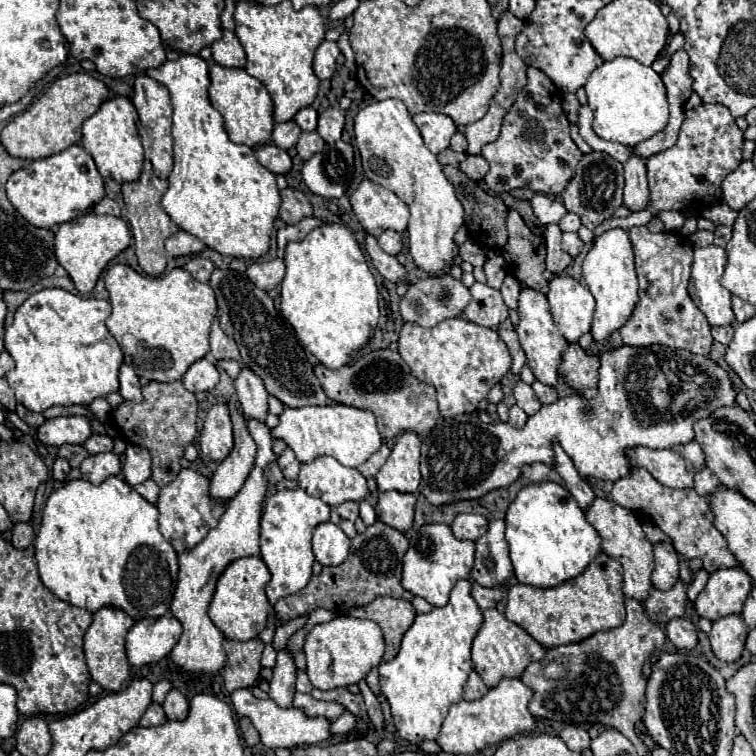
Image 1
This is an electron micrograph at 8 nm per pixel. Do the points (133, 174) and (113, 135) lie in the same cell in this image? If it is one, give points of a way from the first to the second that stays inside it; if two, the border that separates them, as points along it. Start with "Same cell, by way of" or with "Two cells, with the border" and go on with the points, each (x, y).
Same cell, by way of (119, 160)

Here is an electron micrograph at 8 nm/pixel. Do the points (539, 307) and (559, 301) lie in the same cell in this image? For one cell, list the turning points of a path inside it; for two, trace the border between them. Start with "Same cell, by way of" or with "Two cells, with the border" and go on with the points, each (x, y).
Two cells, with the border (546, 293), (555, 324), (559, 332), (569, 343)

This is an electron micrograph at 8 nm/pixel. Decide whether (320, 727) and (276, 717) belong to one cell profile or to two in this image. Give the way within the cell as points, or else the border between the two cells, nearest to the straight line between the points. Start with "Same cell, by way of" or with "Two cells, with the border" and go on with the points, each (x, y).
Same cell, by way of (298, 725)

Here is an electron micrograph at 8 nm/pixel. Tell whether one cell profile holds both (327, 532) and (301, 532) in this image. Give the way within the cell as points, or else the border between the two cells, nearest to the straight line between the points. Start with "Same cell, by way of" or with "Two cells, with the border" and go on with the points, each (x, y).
Two cells, with the border (316, 561), (312, 551), (312, 535), (315, 531), (315, 528), (319, 526), (319, 524), (329, 521)

